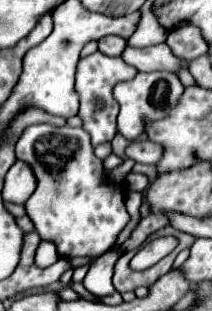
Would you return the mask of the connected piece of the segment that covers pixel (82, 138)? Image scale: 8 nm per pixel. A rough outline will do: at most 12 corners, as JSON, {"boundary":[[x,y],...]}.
{"boundary":[[29,126],[25,210],[57,254],[95,258],[129,222],[83,128]]}

